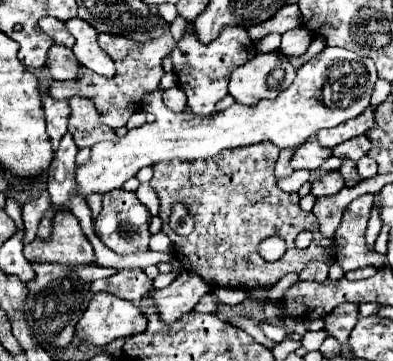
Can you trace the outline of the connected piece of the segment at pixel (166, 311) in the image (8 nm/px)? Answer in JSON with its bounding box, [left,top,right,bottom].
[154,272,210,326]

